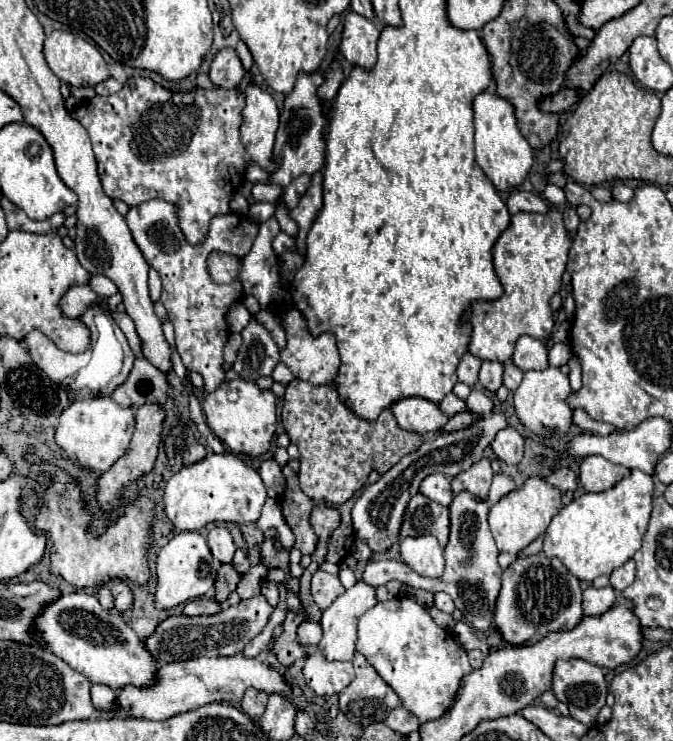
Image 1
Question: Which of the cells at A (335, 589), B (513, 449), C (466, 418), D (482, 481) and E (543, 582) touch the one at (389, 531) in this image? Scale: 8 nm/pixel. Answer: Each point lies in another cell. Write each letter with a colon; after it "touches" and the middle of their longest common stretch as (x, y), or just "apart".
A: apart
B: touches (496, 435)
C: touches (461, 428)
D: touches (468, 469)
E: apart

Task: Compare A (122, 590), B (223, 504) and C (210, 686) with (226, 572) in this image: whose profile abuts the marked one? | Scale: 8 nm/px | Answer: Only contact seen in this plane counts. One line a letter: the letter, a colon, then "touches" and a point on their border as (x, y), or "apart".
A: apart
B: apart
C: apart

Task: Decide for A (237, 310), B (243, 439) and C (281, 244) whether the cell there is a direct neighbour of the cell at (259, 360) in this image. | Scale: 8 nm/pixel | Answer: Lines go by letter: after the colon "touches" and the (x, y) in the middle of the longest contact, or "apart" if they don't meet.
A: touches (246, 325)
B: touches (247, 380)
C: apart

